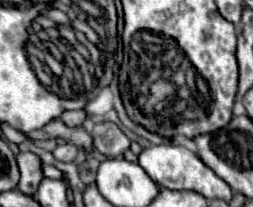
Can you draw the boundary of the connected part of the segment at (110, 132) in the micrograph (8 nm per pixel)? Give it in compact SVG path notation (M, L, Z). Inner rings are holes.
M99 123L91 127L93 135L93 145L99 153L103 153L109 159L121 157L129 149L129 139L119 131L117 125L113 123Z

